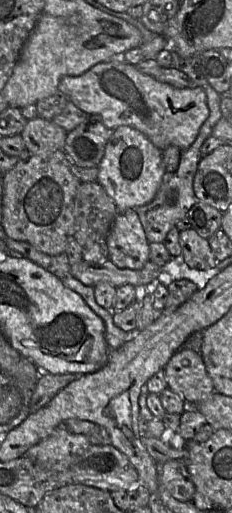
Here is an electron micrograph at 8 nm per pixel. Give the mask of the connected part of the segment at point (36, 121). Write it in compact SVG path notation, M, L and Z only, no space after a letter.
M40 116L28 120L21 133L26 150L31 154L63 150L66 136L65 129Z

